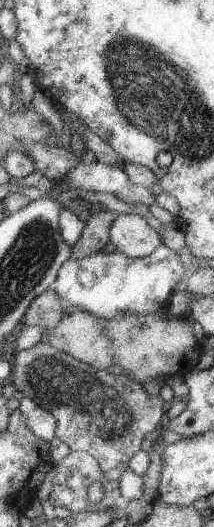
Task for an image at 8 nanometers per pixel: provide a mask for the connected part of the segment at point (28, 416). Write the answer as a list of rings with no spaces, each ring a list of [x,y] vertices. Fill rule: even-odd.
[[[21,396],[20,404],[17,408],[23,413],[27,427],[29,427],[37,437],[47,439],[47,441],[55,440],[58,421],[57,417],[55,417],[49,409],[37,405],[36,401],[24,396]]]

